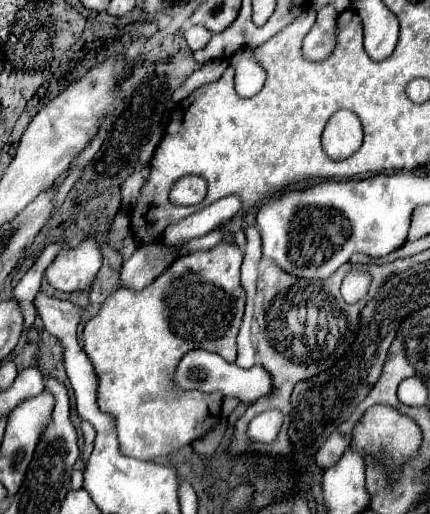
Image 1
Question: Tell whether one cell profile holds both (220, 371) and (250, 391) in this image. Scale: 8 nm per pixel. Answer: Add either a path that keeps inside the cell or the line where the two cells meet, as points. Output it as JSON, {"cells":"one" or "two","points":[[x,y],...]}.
{"cells":"one","points":[[235,376]]}

